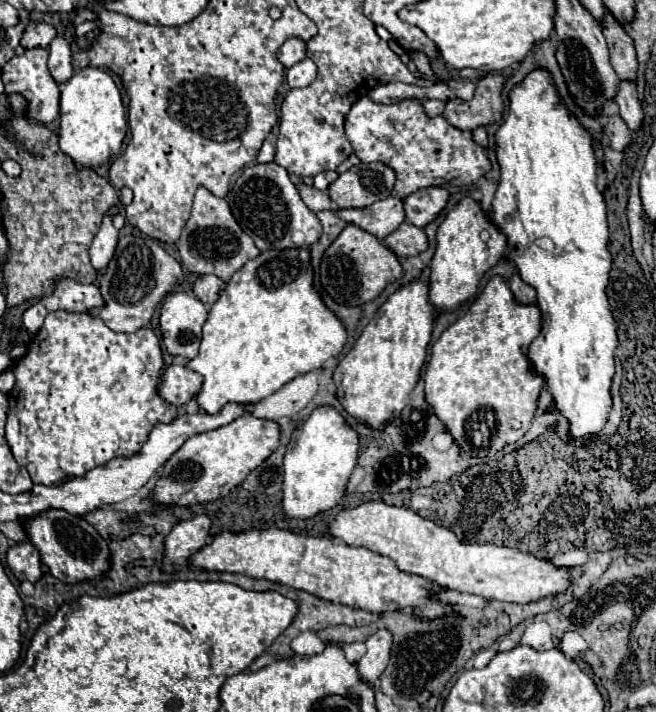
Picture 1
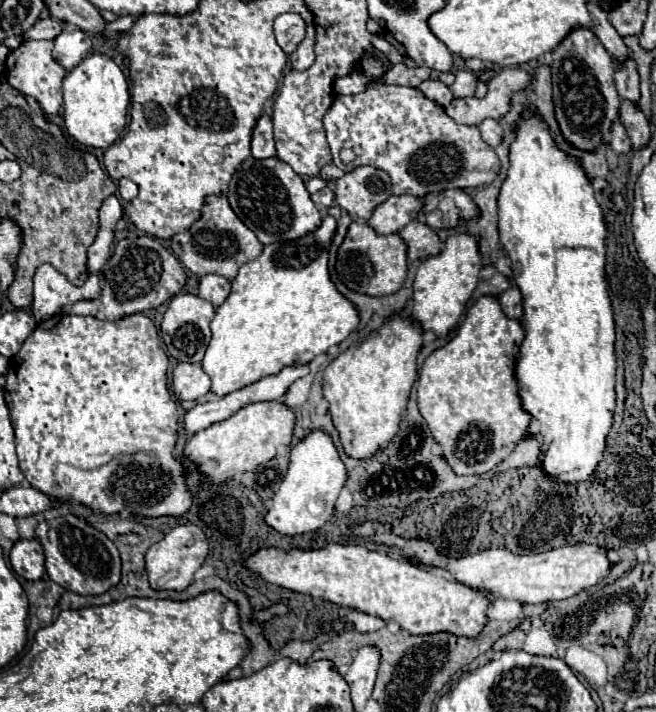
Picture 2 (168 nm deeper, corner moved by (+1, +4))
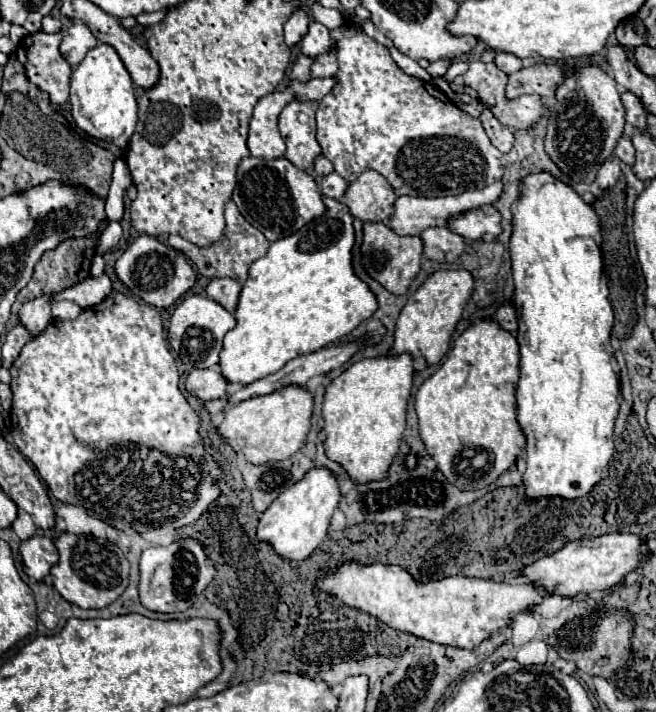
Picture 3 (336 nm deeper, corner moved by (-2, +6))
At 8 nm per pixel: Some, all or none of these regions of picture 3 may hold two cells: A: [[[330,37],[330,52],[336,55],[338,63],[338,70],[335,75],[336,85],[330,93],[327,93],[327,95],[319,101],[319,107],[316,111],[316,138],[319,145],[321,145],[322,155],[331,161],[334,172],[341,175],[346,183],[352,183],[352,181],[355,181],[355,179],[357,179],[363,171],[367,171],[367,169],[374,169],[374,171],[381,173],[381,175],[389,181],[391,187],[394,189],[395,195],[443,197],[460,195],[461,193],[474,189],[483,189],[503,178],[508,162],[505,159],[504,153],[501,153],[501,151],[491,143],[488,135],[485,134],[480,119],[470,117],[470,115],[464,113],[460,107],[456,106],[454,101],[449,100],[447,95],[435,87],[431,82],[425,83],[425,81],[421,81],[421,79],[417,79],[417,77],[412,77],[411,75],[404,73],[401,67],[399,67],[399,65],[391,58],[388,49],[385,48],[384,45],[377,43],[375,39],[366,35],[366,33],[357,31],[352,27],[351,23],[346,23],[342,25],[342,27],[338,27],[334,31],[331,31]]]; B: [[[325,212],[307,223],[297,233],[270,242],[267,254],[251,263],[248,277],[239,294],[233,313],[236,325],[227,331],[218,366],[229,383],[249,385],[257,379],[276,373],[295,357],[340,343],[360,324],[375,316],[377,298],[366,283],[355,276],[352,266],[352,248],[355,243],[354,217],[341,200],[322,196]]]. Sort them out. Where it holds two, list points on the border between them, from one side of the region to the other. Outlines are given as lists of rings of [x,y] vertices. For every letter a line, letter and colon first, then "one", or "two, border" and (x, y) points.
A: one
B: one

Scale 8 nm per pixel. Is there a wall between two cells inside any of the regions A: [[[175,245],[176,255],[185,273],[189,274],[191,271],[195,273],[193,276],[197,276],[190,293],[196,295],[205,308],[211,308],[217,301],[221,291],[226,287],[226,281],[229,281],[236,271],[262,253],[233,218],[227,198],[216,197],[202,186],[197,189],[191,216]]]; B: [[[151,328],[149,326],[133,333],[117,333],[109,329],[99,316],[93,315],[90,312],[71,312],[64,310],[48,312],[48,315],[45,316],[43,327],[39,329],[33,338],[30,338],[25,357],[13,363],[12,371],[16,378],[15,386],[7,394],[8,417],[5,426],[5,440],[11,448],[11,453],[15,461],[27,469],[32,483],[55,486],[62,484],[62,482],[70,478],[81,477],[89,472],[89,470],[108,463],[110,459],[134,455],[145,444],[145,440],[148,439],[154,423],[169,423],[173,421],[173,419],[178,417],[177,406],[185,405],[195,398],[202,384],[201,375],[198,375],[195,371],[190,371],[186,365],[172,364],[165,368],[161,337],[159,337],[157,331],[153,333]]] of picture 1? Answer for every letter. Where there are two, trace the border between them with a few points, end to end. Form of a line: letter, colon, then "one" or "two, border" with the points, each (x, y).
A: two, border (197, 276), (206, 273), (216, 274), (225, 282)
B: two, border (164, 367), (156, 391), (165, 400), (176, 406)

